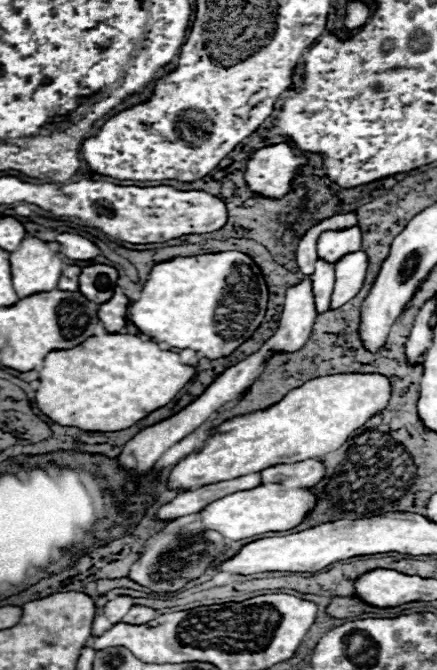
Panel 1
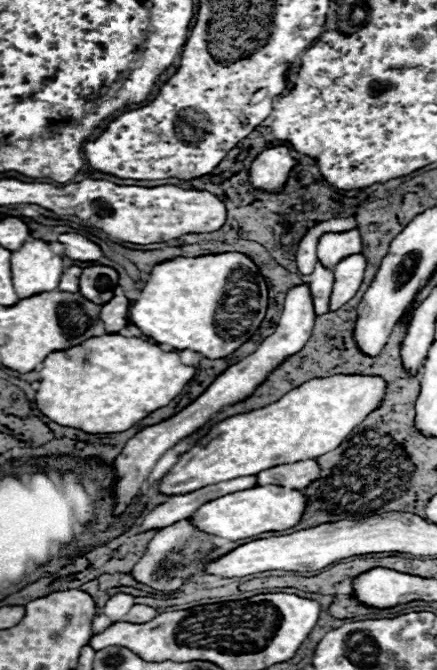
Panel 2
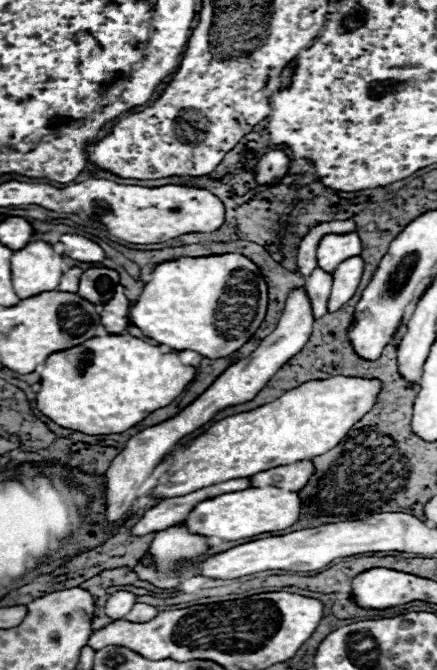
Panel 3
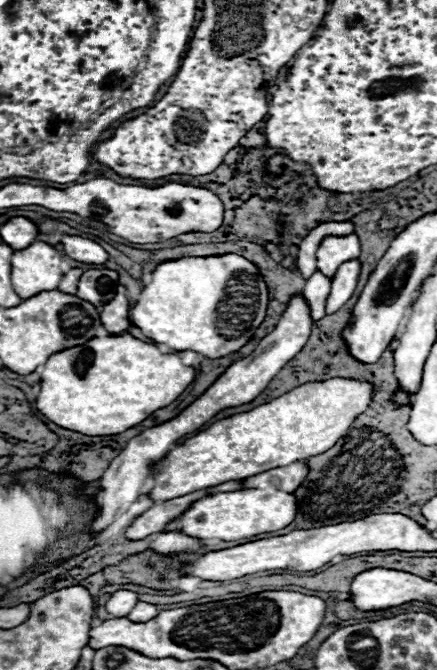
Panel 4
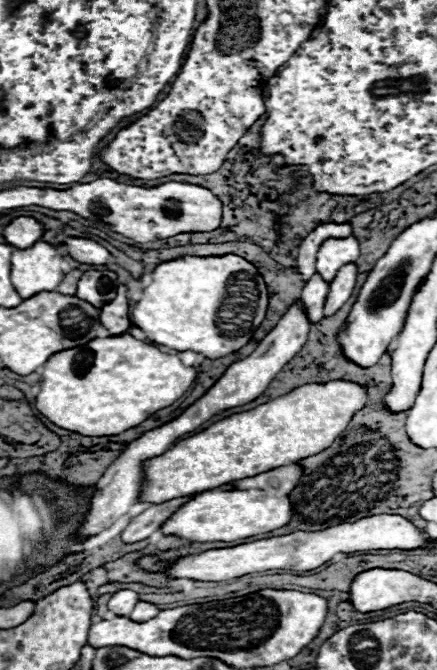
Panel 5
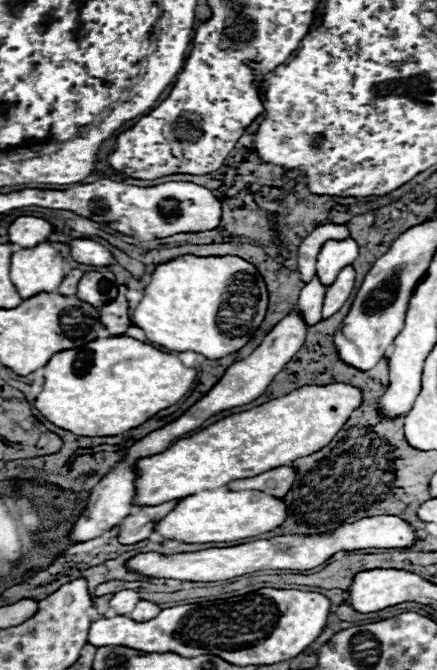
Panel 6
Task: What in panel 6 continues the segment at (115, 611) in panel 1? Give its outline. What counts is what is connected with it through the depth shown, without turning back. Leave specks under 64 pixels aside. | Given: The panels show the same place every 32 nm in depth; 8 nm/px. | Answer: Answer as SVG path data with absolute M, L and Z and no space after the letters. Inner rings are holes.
M122 590L116 592L114 598L110 600L110 606L116 610L116 614L130 614L132 608L140 602L140 594L134 590Z

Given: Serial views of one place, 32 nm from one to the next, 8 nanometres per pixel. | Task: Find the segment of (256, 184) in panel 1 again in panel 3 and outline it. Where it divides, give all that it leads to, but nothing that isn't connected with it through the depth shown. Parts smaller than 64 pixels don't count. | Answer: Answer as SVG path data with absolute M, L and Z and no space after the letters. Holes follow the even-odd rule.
M272 150L264 154L256 166L256 180L260 184L272 184L280 180L288 170L288 154L284 150Z

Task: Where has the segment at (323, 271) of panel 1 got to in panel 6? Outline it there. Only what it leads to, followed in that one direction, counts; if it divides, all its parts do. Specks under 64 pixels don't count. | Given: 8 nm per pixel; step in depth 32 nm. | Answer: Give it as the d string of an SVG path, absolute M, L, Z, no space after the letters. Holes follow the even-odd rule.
M316 276L302 288L296 308L300 308L300 316L304 316L304 322L308 326L312 326L312 324L322 320L324 294L326 294L326 286L322 286Z

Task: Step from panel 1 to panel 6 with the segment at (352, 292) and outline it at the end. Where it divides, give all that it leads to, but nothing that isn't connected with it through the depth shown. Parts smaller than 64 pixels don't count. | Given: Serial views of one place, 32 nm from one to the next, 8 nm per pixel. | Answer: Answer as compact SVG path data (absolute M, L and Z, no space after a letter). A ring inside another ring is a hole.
M352 266L340 270L334 284L326 290L324 304L322 304L322 320L326 320L328 316L332 316L342 308L342 304L348 300L348 296L354 290L354 278L356 278L356 270Z

